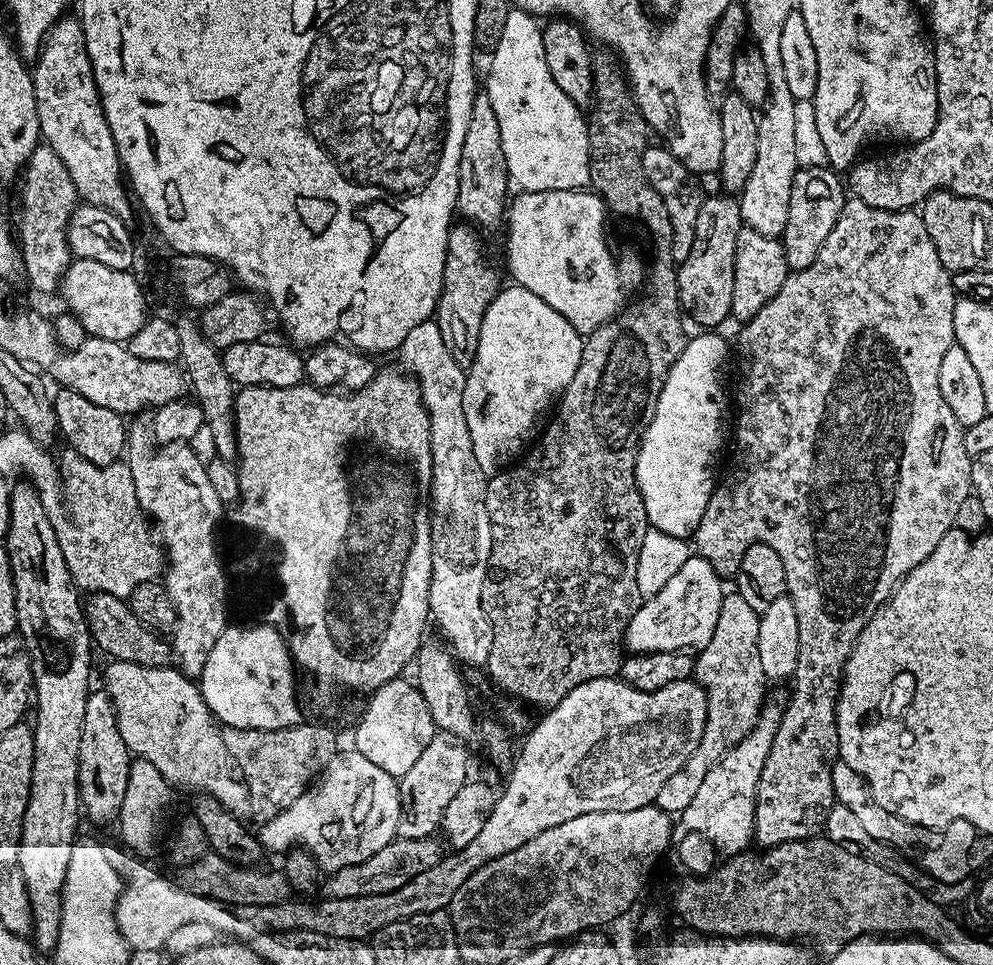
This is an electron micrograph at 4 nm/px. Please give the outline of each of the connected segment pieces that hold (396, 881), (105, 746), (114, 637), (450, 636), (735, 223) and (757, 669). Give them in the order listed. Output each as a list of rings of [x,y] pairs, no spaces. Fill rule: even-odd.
[[[397,838],[382,850],[378,850],[378,854],[374,854],[354,866],[340,868],[339,871],[331,873],[326,880],[327,895],[331,898],[358,898],[359,896],[377,896],[398,890],[400,886],[406,886],[406,882],[410,882],[410,878],[414,878],[419,872],[430,870],[442,859],[441,841],[437,840],[436,838],[426,840]]]
[[[89,691],[86,698],[86,714],[82,717],[82,742],[78,746],[78,787],[83,815],[104,824],[107,820],[115,821],[120,815],[134,760],[126,742],[122,742],[122,734],[116,725],[114,702],[107,691],[99,691]]]
[[[94,592],[83,601],[83,605],[92,643],[99,651],[101,648],[108,658],[134,662],[138,666],[150,668],[167,668],[173,663],[174,653],[171,643],[161,633],[152,632],[146,626],[142,626],[142,622],[138,622],[125,597]]]
[[[435,319],[414,326],[414,330],[406,334],[403,344],[400,345],[398,356],[404,359],[403,367],[419,382],[420,393],[424,395],[424,405],[430,418],[432,577],[428,611],[434,624],[440,627],[440,632],[445,637],[440,636],[450,645],[451,651],[461,665],[484,666],[488,663],[490,646],[494,642],[494,630],[490,626],[490,618],[486,618],[486,610],[480,605],[482,582],[488,573],[488,559],[492,549],[492,523],[484,501],[488,480],[482,466],[478,466],[478,458],[474,458],[474,446],[470,443],[470,426],[466,426],[466,410],[462,410],[466,369],[458,366],[450,350],[446,350],[446,342],[442,342],[442,330],[438,330]]]
[[[705,195],[702,210],[698,210],[698,226],[694,230],[694,247],[690,258],[679,261],[676,285],[683,315],[704,330],[719,329],[719,324],[732,315],[734,302],[734,250],[742,227],[740,202],[735,195]]]
[[[735,594],[725,595],[722,610],[718,612],[718,626],[714,626],[714,638],[702,649],[694,660],[694,679],[703,688],[708,699],[706,728],[698,750],[686,758],[678,774],[670,778],[658,790],[655,805],[669,814],[679,814],[690,806],[702,778],[710,774],[714,765],[736,744],[740,744],[756,725],[766,699],[766,681],[762,674],[762,661],[758,658],[758,622],[760,613],[746,603],[746,598]]]

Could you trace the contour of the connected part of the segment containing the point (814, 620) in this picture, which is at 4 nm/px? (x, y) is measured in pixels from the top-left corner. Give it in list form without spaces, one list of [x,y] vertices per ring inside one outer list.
[[[855,198],[845,199],[842,206],[842,214],[838,214],[838,222],[834,222],[834,230],[830,230],[830,235],[826,237],[826,242],[822,242],[822,250],[818,250],[818,258],[814,258],[814,262],[810,262],[810,266],[799,270],[789,271],[786,282],[782,282],[782,290],[778,290],[778,294],[774,294],[774,298],[770,298],[770,302],[766,302],[766,306],[762,306],[762,310],[758,310],[758,314],[754,314],[754,318],[743,321],[740,332],[740,337],[737,338],[736,344],[734,340],[734,360],[740,363],[740,385],[736,388],[736,404],[740,407],[740,413],[736,416],[736,453],[732,456],[732,465],[728,468],[728,473],[723,473],[722,479],[717,483],[716,488],[712,492],[710,502],[706,506],[706,514],[702,514],[702,522],[695,530],[694,541],[696,540],[695,551],[702,558],[706,558],[706,562],[710,562],[710,566],[714,566],[714,570],[722,578],[735,577],[738,566],[742,562],[742,554],[746,554],[746,550],[750,550],[750,546],[755,544],[765,544],[774,549],[778,554],[778,558],[782,558],[782,566],[786,570],[786,595],[788,599],[794,602],[794,614],[798,614],[798,662],[796,663],[796,675],[792,677],[790,684],[796,689],[792,692],[792,697],[786,700],[784,704],[784,713],[782,714],[782,722],[778,726],[778,734],[774,734],[774,746],[770,746],[770,754],[766,754],[766,762],[762,766],[762,774],[758,778],[758,790],[756,791],[756,813],[754,814],[754,840],[761,849],[773,848],[779,844],[786,842],[794,842],[795,840],[810,840],[821,835],[824,823],[828,817],[828,811],[831,810],[835,801],[836,795],[834,794],[834,786],[832,785],[832,771],[836,765],[836,761],[840,759],[840,747],[838,746],[838,726],[836,725],[836,700],[840,697],[840,684],[844,680],[844,667],[852,653],[852,647],[856,645],[856,640],[862,634],[862,630],[870,622],[870,618],[874,618],[874,614],[887,602],[896,591],[896,587],[905,576],[910,574],[910,570],[914,570],[914,566],[918,566],[924,561],[934,550],[934,546],[938,546],[938,542],[942,542],[942,538],[954,527],[957,523],[956,520],[960,516],[960,511],[964,508],[964,503],[967,502],[968,496],[970,500],[970,493],[972,492],[972,461],[973,457],[966,454],[966,446],[964,445],[964,428],[954,418],[954,414],[950,414],[950,406],[946,406],[946,402],[940,393],[938,386],[938,370],[942,370],[942,358],[946,358],[946,350],[950,350],[956,344],[954,334],[954,306],[958,293],[956,287],[952,285],[953,273],[946,270],[946,266],[942,266],[942,258],[938,258],[938,250],[934,250],[934,241],[930,238],[929,232],[926,231],[926,226],[922,222],[919,211],[905,210],[903,212],[891,212],[890,210],[882,210],[874,206],[866,206],[866,202]]]

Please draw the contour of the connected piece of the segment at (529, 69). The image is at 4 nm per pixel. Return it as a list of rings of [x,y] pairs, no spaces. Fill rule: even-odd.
[[[512,8],[509,17],[506,19],[506,26],[503,27],[502,38],[499,39],[495,51],[498,53],[493,55],[493,60],[488,64],[488,85],[486,91],[490,98],[490,103],[494,106],[494,114],[498,114],[498,130],[502,134],[502,154],[506,154],[506,166],[508,167],[508,174],[513,185],[517,184],[517,189],[520,192],[545,192],[546,190],[584,190],[592,183],[590,178],[590,154],[588,153],[588,122],[585,113],[574,102],[570,102],[570,98],[566,98],[566,94],[562,94],[562,89],[559,88],[558,82],[554,82],[554,78],[550,74],[550,70],[546,67],[546,50],[542,50],[542,28],[538,23],[537,17],[531,16],[529,12],[523,12],[520,8]]]

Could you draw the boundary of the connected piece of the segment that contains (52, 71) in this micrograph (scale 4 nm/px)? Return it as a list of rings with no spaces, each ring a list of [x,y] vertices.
[[[65,15],[48,31],[48,37],[45,38],[39,49],[31,73],[43,143],[51,146],[54,154],[62,158],[62,166],[66,166],[70,178],[74,178],[74,190],[77,197],[85,204],[102,206],[102,210],[110,210],[110,214],[114,214],[125,222],[131,221],[134,200],[130,195],[124,170],[120,166],[118,150],[114,146],[114,134],[106,122],[106,114],[100,101],[100,91],[96,85],[94,70],[90,62],[90,54],[86,50],[84,27],[80,25],[75,15]]]

